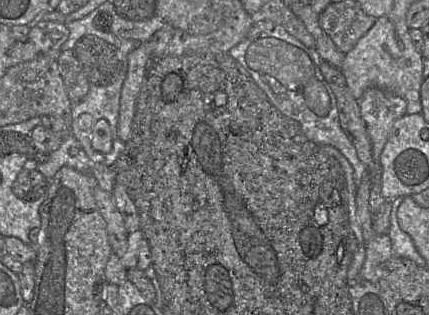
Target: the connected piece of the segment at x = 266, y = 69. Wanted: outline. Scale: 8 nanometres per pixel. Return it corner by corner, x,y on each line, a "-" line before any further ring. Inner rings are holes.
263,20
254,23
246,38
228,54
246,69
277,110
300,123
308,139
338,149
350,162
356,181
363,179
368,169
340,125
336,97
320,71
322,59
315,49
305,46
282,26

